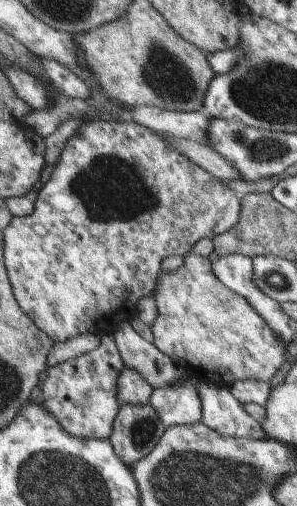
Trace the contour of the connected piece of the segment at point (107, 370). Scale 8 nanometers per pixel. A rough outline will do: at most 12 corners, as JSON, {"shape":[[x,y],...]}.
{"shape":[[114,336],[47,370],[48,412],[107,440],[125,370]]}

